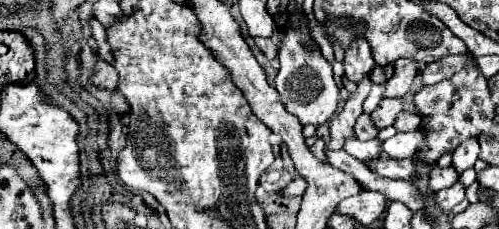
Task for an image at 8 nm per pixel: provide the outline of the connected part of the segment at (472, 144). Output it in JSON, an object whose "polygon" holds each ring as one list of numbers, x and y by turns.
{"polygon":[[471,137,465,143,461,143,453,153,453,165,455,165,457,173,463,173,465,169,473,167,477,157,479,157,479,141,477,141,477,137]]}

